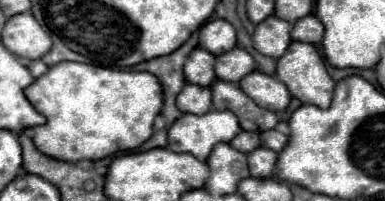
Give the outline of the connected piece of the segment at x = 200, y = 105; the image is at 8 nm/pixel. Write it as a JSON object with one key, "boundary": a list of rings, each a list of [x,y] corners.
{"boundary":[[[186,84],[182,92],[176,98],[176,106],[180,112],[190,112],[190,114],[206,114],[212,106],[212,92],[210,87],[196,86],[196,84]]]}

